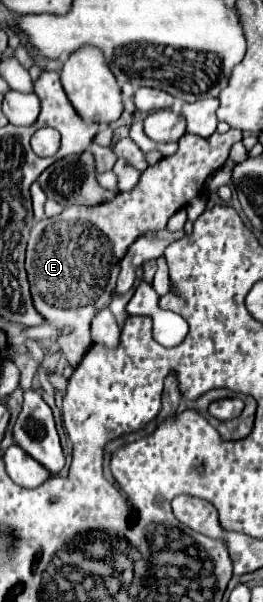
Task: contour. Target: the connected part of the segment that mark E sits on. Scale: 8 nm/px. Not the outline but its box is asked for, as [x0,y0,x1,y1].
[25,129,241,367]

